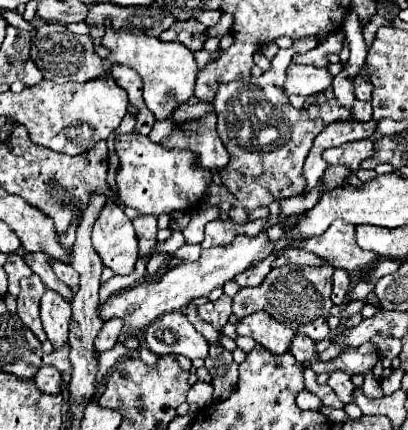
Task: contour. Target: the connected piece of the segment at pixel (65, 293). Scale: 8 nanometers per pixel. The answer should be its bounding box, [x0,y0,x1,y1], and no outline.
[26,253,74,299]

